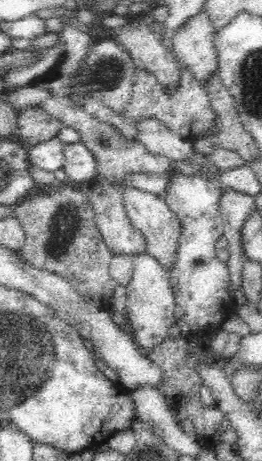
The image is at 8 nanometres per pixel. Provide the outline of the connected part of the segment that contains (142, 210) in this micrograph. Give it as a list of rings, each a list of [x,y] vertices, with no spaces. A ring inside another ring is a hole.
[[[123,185],[121,189],[121,195],[123,195],[123,209],[125,209],[125,215],[129,217],[129,221],[133,223],[135,229],[139,229],[145,237],[147,237],[147,253],[155,259],[159,259],[159,263],[163,265],[169,265],[175,257],[175,249],[177,249],[177,237],[181,233],[181,223],[179,223],[179,215],[173,213],[167,205],[167,201],[163,197],[157,197],[153,193],[145,193],[137,187],[129,187],[129,185]]]

